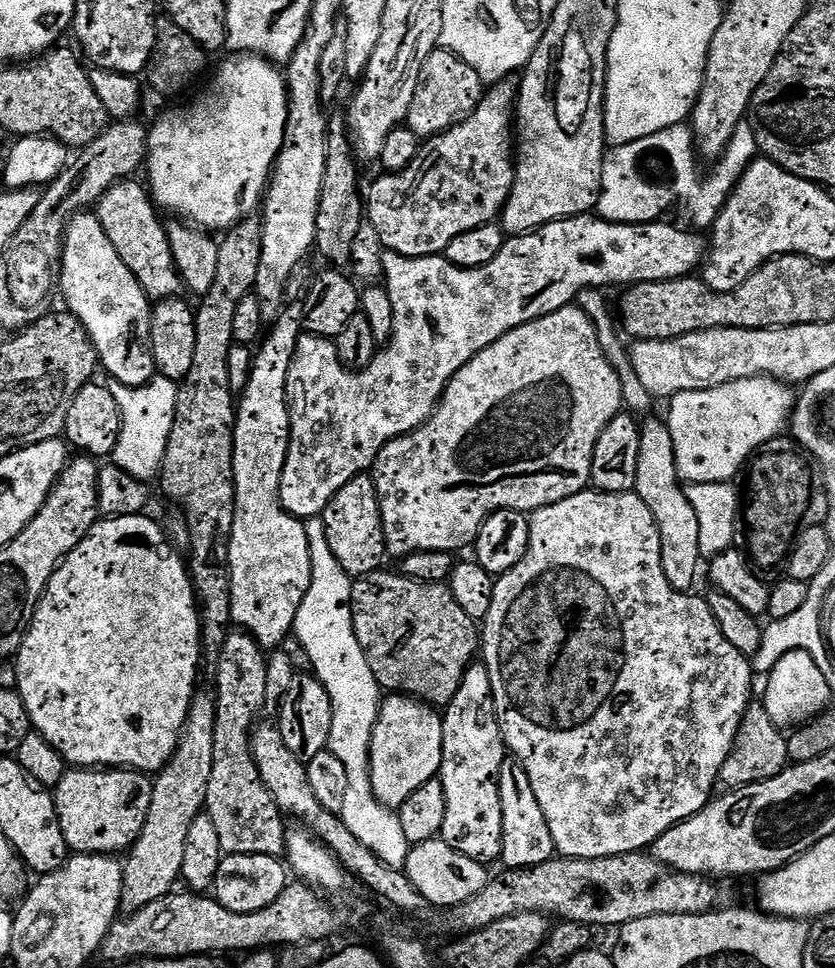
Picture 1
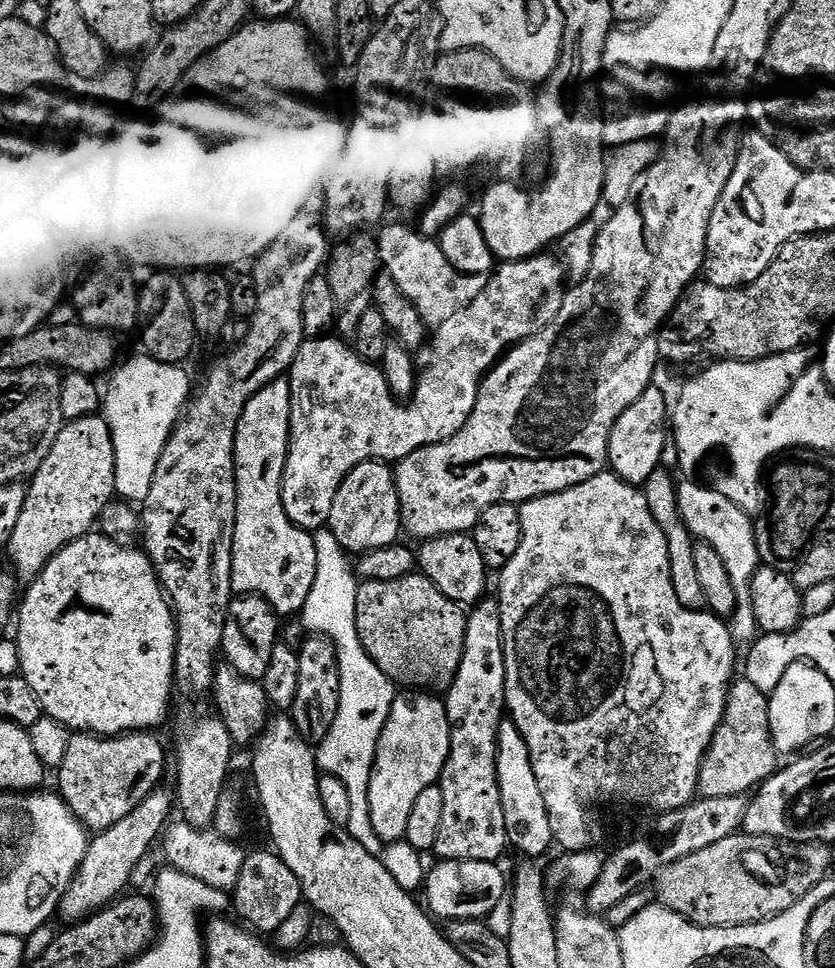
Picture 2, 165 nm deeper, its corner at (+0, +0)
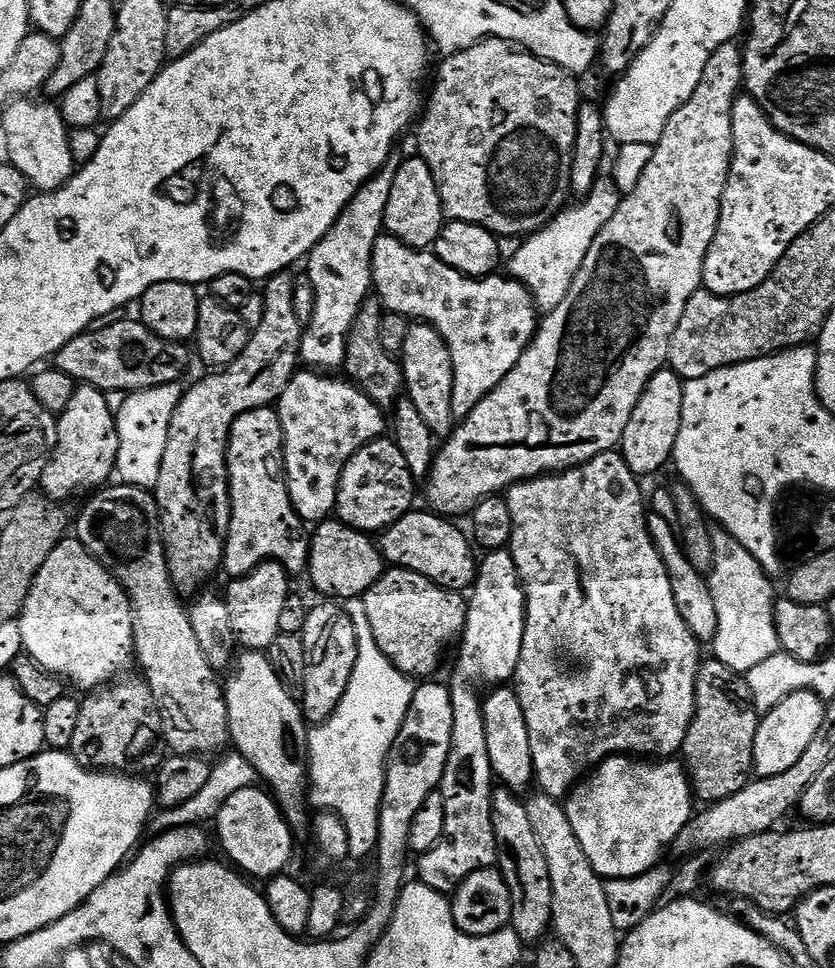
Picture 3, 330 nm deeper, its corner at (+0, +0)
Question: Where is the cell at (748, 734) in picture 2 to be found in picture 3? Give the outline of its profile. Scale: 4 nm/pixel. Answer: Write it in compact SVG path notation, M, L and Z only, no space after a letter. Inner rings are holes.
M715 658L705 659L700 665L700 676L696 680L696 713L690 722L690 730L684 739L684 747L682 749L682 763L690 777L690 783L695 799L697 801L704 800L705 805L717 804L719 800L730 798L734 794L738 794L738 790L742 790L748 785L749 780L754 776L754 738L758 734L758 726L760 725L762 716L756 712L755 703L752 701L752 692L748 685L747 679L741 673L730 670L723 662Z

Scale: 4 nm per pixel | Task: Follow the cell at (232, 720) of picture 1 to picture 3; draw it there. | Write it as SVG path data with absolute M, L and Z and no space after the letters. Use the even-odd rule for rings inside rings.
M268 561L256 567L248 576L237 576L231 581L226 599L230 606L230 622L234 625L237 641L248 650L267 650L280 636L278 617L282 615L282 605L290 594L288 588L290 574L280 563Z

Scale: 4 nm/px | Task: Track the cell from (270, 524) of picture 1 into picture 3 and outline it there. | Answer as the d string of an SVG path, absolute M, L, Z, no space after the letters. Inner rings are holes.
M275 407L255 408L246 414L242 414L235 422L228 435L228 492L232 495L232 521L228 527L228 540L224 543L224 562L223 571L229 572L229 577L248 576L262 563L276 561L285 568L289 574L295 572L303 573L308 567L308 546L310 543L310 532L305 521L301 520L300 515L294 510L292 499L288 493L288 481L284 478L284 435L282 434L282 422L280 413Z

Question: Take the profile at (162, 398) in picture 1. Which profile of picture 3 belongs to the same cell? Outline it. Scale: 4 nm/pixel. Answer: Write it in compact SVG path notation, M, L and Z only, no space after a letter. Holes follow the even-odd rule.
M174 382L166 386L152 387L150 390L129 393L123 399L125 401L122 406L117 407L119 452L116 459L116 474L121 483L148 491L156 488L169 438L169 424L184 393L181 386L181 383Z

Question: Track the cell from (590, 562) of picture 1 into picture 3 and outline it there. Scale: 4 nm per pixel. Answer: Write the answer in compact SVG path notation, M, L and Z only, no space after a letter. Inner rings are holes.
M613 450L587 460L578 468L538 476L535 480L524 480L512 485L506 492L512 515L510 551L514 566L518 566L526 598L526 630L522 638L522 658L518 662L514 687L530 734L530 754L534 758L536 771L534 780L539 791L547 796L567 797L585 774L593 771L596 765L609 756L631 754L636 758L675 757L684 747L684 739L696 713L696 680L700 676L702 644L690 626L682 622L678 606L674 606L674 590L670 590L668 571L658 554L656 543L648 533L648 516L644 512L644 496L640 493L640 484L641 481L630 470L630 466L626 466L624 457L619 451Z

